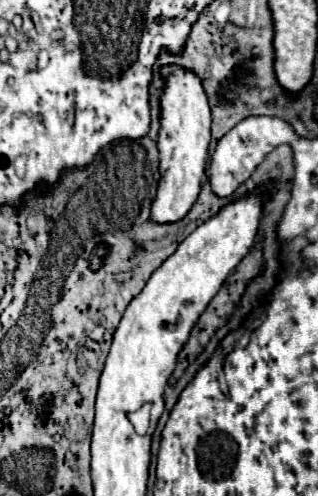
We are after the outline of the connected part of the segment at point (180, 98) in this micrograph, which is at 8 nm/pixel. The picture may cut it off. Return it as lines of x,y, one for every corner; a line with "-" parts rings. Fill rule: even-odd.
163,68
167,88
161,98
161,130
159,130
159,186
151,204
151,222
171,224
183,220
197,202
201,180
207,164
211,110
199,78
183,68

